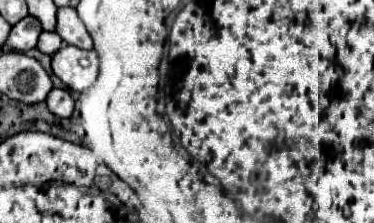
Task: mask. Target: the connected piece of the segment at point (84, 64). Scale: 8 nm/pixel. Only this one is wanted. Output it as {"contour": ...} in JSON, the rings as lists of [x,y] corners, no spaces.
{"contour":[[[66,45],[52,55],[52,71],[66,87],[84,91],[96,81],[98,55],[94,49],[82,51],[78,47]]]}

